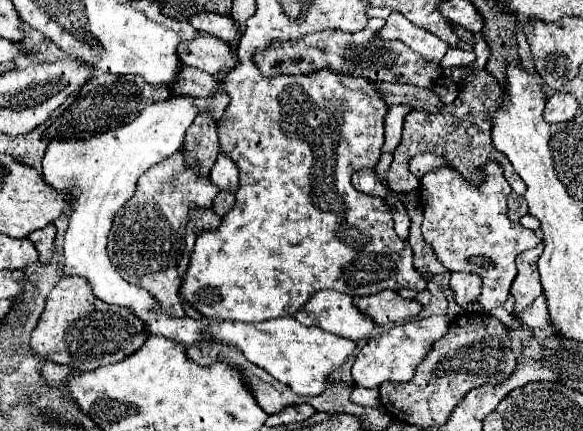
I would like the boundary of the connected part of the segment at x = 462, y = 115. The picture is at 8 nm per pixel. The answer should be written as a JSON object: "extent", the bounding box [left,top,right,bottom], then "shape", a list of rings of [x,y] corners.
{"extent":[387,67,525,195],"shape":[[[449,67],[443,69],[443,75],[452,81],[464,81],[465,87],[460,91],[457,99],[451,103],[451,107],[441,109],[439,113],[425,113],[425,111],[411,111],[405,115],[405,127],[403,127],[403,139],[399,147],[393,153],[393,163],[387,171],[387,183],[395,193],[409,193],[419,187],[419,177],[415,177],[409,171],[409,161],[417,153],[437,153],[443,155],[445,161],[459,171],[465,179],[471,179],[475,185],[483,183],[485,173],[483,165],[487,163],[499,163],[503,167],[505,177],[509,179],[509,185],[517,195],[525,195],[525,183],[519,179],[515,169],[511,167],[509,159],[495,151],[491,143],[491,123],[495,111],[501,107],[503,101],[503,89],[499,83],[485,71],[463,71],[463,67]]]}

